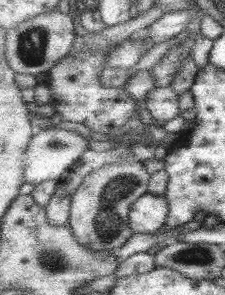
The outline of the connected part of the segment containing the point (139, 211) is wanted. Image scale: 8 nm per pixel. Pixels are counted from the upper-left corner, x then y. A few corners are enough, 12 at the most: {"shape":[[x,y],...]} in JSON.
{"shape":[[146,193],[133,202],[129,227],[142,235],[157,231],[169,204]]}

